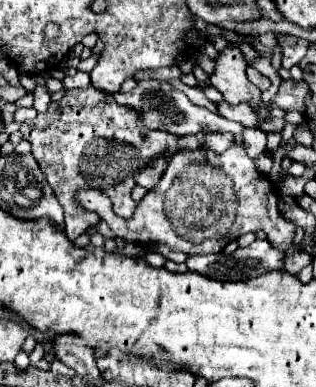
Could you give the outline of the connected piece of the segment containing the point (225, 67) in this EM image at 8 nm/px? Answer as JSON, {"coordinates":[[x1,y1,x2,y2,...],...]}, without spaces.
{"coordinates":[[228,45,226,49,222,49,218,53,214,63,216,63,216,67,214,67,214,73,210,75,210,83,224,95,224,99,230,105,248,101,254,107,258,107,260,115,266,119,268,109,262,105,260,89,256,85,252,85,246,77,248,63,246,63,242,51,236,45]]}

